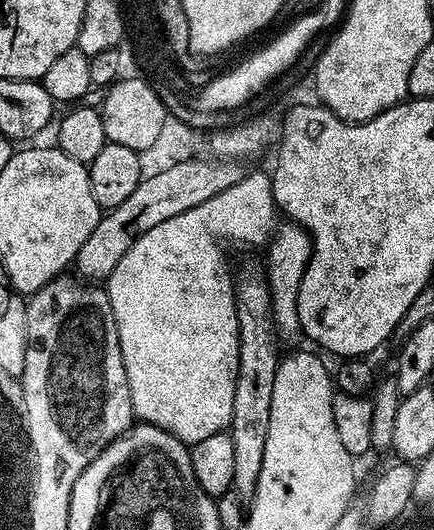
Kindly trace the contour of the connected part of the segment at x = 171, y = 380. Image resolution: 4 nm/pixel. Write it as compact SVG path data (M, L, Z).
M255 171L253 173L248 172L244 174L244 177L240 179L233 187L226 188L225 191L221 191L221 194L215 195L212 199L207 199L205 203L198 204L197 207L190 208L188 212L183 212L181 215L173 215L173 219L165 219L165 223L157 223L157 227L153 227L153 231L145 231L145 235L141 235L133 243L133 247L129 247L129 251L125 251L123 258L115 264L111 276L107 278L105 282L105 288L109 295L109 303L113 307L113 319L117 323L117 335L119 336L119 342L121 343L121 355L123 356L123 362L125 363L125 375L129 379L129 395L131 396L131 406L135 412L135 417L140 422L148 425L156 425L161 427L165 431L169 431L177 439L181 439L183 444L190 447L201 443L201 439L209 439L209 435L217 435L224 432L231 424L231 416L233 415L233 391L235 390L235 374L239 372L239 324L236 323L235 317L235 294L234 294L234 276L231 265L227 263L227 257L223 251L223 246L226 243L241 243L243 245L259 245L265 242L274 225L275 217L277 218L277 206L273 199L272 181L268 172Z

